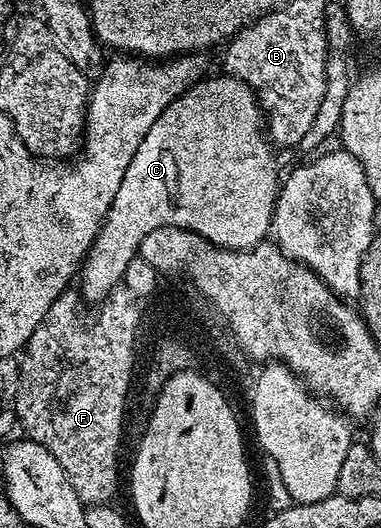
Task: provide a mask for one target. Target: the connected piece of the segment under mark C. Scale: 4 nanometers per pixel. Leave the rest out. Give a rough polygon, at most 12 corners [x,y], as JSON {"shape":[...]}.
{"shape":[[208,75],[141,138],[81,265],[102,302],[166,224],[256,248],[281,172],[259,98]]}

